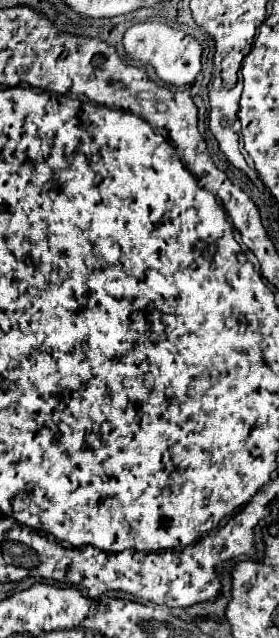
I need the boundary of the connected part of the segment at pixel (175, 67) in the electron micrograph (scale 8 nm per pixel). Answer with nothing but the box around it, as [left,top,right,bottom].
[123,22,201,88]

